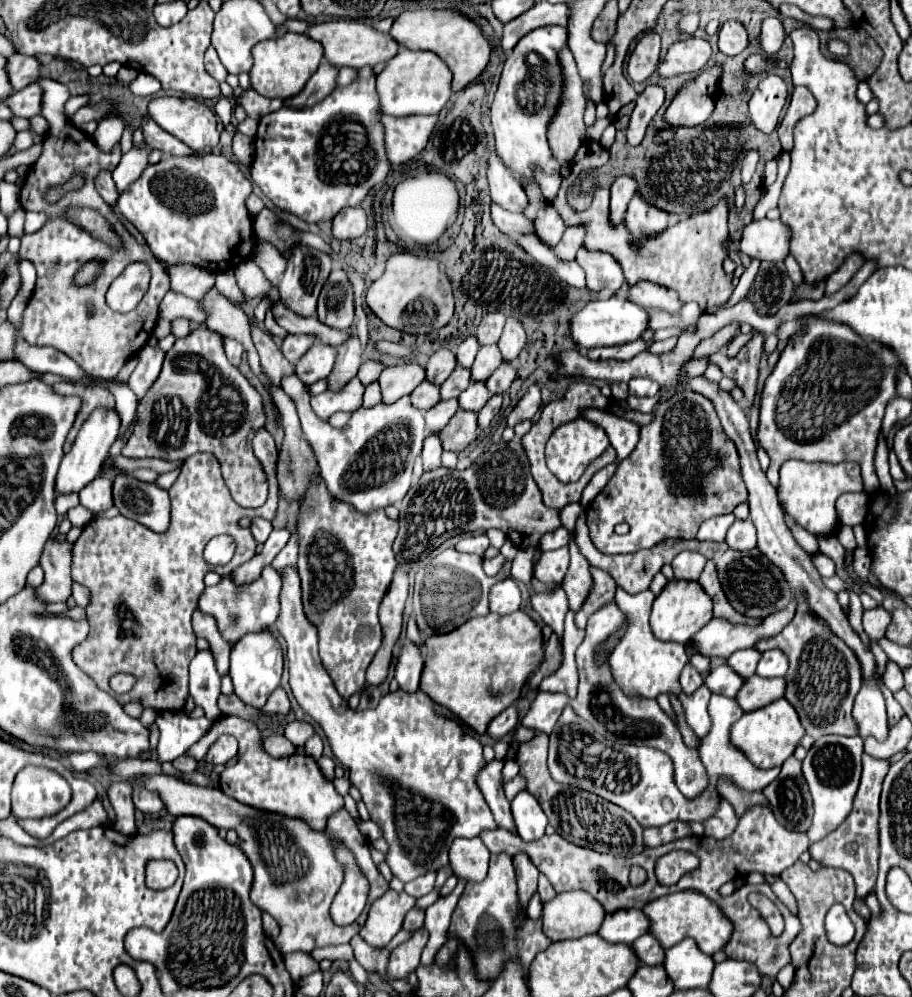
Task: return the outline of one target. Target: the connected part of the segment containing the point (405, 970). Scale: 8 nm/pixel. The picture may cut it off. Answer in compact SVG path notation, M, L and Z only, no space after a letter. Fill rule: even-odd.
M420 928L412 932L412 936L402 942L398 948L394 948L390 962L388 962L388 974L390 976L408 976L410 972L416 970L420 964L420 954L428 942L428 930Z

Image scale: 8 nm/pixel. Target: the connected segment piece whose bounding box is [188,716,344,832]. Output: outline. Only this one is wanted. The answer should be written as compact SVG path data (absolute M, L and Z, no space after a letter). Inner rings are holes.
M224 716L218 722L214 722L214 726L206 734L206 738L200 738L188 750L188 754L194 756L196 760L204 758L208 748L222 734L232 734L240 742L236 770L228 770L228 784L220 786L220 790L224 794L228 794L230 798L234 798L242 804L248 804L252 808L264 810L264 812L274 812L274 814L282 814L286 818L304 820L316 832L322 830L326 826L328 818L344 806L344 798L336 792L334 784L322 776L314 758L300 756L300 754L292 754L288 758L272 758L260 746L262 738L260 738L258 728L252 722L242 720L238 716Z

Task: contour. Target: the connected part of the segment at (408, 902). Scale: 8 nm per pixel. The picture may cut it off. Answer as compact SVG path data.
M388 890L370 906L368 918L360 930L362 940L376 948L386 946L400 932L404 916L410 908L414 908L414 904L416 898L408 896L406 892Z

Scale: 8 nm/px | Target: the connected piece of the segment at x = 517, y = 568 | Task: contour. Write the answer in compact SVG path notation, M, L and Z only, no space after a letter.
M518 550L516 558L512 560L512 578L524 582L526 586L530 586L530 576L532 576L532 558L534 558L534 552L528 550Z

